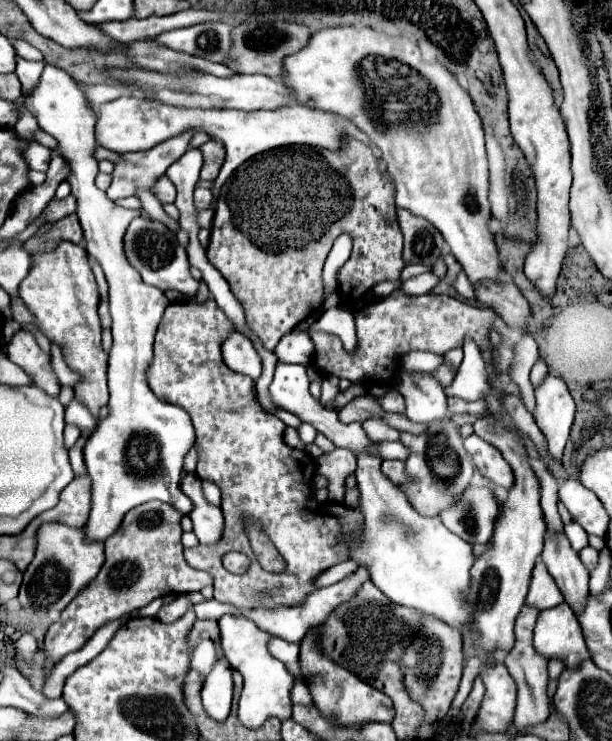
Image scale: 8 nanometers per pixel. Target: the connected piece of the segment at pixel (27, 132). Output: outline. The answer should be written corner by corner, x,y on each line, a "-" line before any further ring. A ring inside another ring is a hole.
17,101
15,104
20,112
18,122
14,127
15,132
17,132
18,135
20,134
24,139
34,140
33,133
39,129
37,120
21,101

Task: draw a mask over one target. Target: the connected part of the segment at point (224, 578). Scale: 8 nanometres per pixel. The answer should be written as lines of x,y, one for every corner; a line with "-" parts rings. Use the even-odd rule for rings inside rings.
207,299
205,303
195,301
183,301
183,303
171,303
165,309
159,329
155,335
153,345
153,361
147,367
147,383
151,391
167,401
183,407
195,425
197,433
197,445
199,445
199,463
197,463
197,477
213,481
223,495
223,515
225,515
225,535
221,543
213,547
197,545
193,549
185,549
185,559
191,567
203,569
213,575
213,587
215,587
215,599
221,603
229,603
237,609
257,609
257,607
283,607
283,605
301,605
307,595
311,595
315,587
315,579
325,569
333,567
335,563
349,559
349,547
347,539
353,539
357,529
363,525
363,515
360,511
327,503
327,511
309,511
313,497
311,495
311,483
315,477
315,461
305,455
305,451
297,451
285,445
283,431
285,423
279,421
273,415
263,413
259,407
255,395
253,395
253,381
243,375
231,371
221,357
221,343
235,333
235,325
229,319
227,327
227,315
217,307
215,299
-
245,521
259,521
269,537
269,541
277,547
277,551
287,561
287,571
273,575
269,571
263,571
259,565
247,533
243,529
-
229,551
241,551
251,559
251,567
245,575
233,575
225,571
221,559

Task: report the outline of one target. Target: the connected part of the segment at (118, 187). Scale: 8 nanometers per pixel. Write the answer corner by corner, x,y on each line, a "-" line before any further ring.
185,131
185,135
177,135
173,139
167,139
165,143
159,143
157,147
149,149
149,151
135,151
129,153
123,153
121,155
121,161
115,165
115,171
113,171
113,183
111,187
107,189
107,197
111,201
115,199
121,199
121,197
131,197
131,195
137,195
139,189
145,189
145,191
153,191
153,185
155,181
165,175
167,167
171,163
175,163
185,149
189,149
189,141
191,141
191,135
195,131

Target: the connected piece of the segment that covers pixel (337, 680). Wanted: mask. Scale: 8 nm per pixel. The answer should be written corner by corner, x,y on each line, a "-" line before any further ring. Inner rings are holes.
311,627
301,641
301,673
309,685
311,697
317,703
317,707
337,725
355,725
355,723
369,723
369,721
381,721
381,723
391,723
395,717
393,703
391,699
377,691
375,687
367,685
361,681
357,675
347,671
345,667
339,667
335,661
331,661
319,647
319,633
315,627

